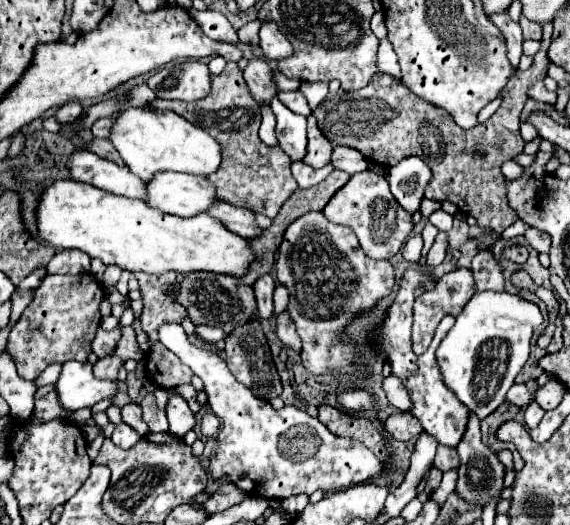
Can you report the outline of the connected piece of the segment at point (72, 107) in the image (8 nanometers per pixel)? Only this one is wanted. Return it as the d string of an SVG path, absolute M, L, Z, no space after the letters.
M66 102L64 106L60 106L60 110L58 110L58 114L56 114L56 118L58 118L58 122L74 122L76 118L80 118L80 114L82 114L82 106L80 106L80 102Z

